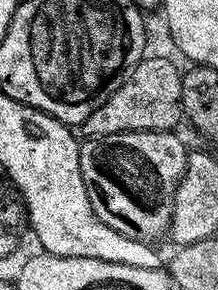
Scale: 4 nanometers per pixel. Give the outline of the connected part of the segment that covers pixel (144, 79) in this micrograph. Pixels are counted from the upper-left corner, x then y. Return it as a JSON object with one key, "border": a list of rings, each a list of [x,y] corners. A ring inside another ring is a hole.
{"border":[[[140,59],[138,65],[133,66],[124,76],[124,81],[120,83],[114,93],[106,100],[106,104],[102,104],[94,112],[90,112],[90,116],[86,116],[86,120],[82,124],[83,137],[101,138],[102,136],[114,136],[122,132],[154,132],[155,130],[171,130],[177,129],[176,125],[182,122],[182,111],[180,109],[180,101],[182,100],[182,77],[180,68],[175,67],[170,60],[146,60]]]}

